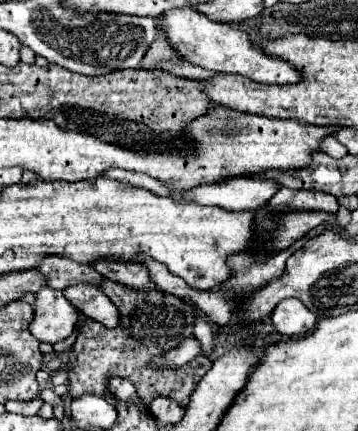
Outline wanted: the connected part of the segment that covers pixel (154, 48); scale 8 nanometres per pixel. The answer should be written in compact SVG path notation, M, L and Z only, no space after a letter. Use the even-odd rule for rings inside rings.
M160 30L156 42L154 42L154 44L150 46L150 50L146 52L140 68L152 70L154 64L158 64L158 62L162 62L162 60L180 60L180 56L176 54L176 50L172 50L172 48L166 44L166 38L164 38L164 34L162 34L162 30Z

